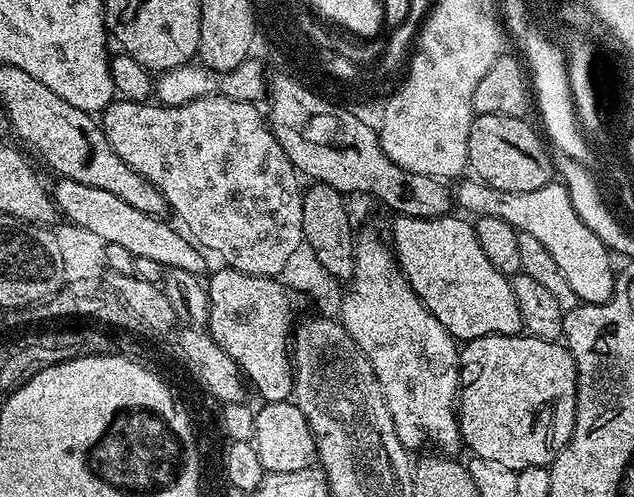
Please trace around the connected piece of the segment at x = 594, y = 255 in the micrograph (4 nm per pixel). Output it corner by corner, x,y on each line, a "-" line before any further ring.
476,178
468,179
461,185
456,185
455,204
458,209
466,208
472,214
502,216
514,228
531,234
531,238
539,238
539,242
543,242
543,246
551,250
551,258
555,258
559,270
563,270
563,278
567,278
571,290
575,290
578,301
602,304
613,296
614,257
604,242
580,220
572,205
571,194
563,183
550,182
539,186
539,190
508,192
495,190
490,184

